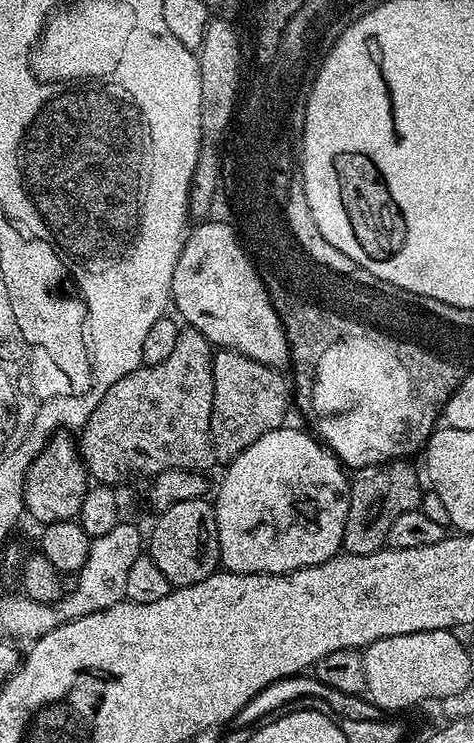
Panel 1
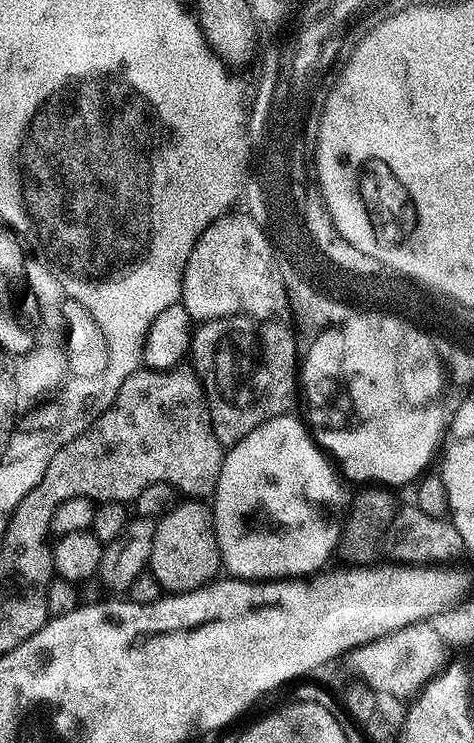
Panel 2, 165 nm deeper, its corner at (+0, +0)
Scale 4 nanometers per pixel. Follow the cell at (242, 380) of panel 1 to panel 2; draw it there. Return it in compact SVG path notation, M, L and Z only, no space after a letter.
M237 314L235 316L223 316L217 320L205 320L195 325L192 333L192 347L190 349L190 365L191 371L197 380L200 381L200 387L204 389L204 402L206 405L206 415L210 423L212 423L212 433L218 438L218 442L222 446L231 446L237 444L242 438L246 438L246 434L250 434L250 430L254 430L258 426L262 426L262 422L266 422L275 416L285 415L289 411L288 408L292 404L292 399L298 396L298 349L296 347L296 337L291 327L283 328L282 325L276 324L280 322L261 322L259 319Z

